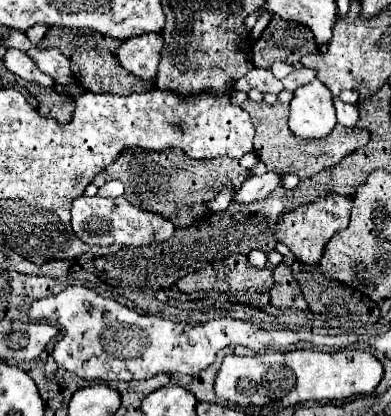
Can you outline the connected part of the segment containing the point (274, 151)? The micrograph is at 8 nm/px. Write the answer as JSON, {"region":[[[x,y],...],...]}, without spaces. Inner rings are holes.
{"region":[[[246,100],[242,104],[244,110],[248,110],[252,124],[256,128],[256,136],[254,136],[254,150],[260,156],[260,160],[266,164],[268,170],[286,176],[286,174],[296,174],[300,180],[306,180],[314,174],[318,174],[324,168],[334,166],[336,162],[340,162],[346,154],[362,148],[364,144],[368,144],[370,140],[370,130],[366,128],[344,128],[342,124],[336,124],[332,134],[328,134],[328,138],[320,138],[320,140],[306,140],[306,138],[296,138],[290,130],[288,130],[288,106],[282,106],[280,102],[268,106],[266,102],[252,102]]]}

